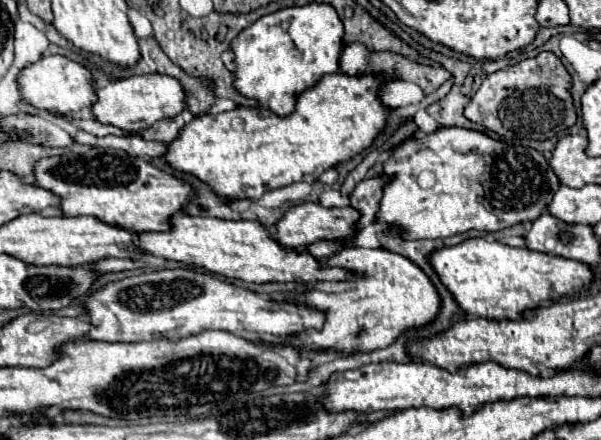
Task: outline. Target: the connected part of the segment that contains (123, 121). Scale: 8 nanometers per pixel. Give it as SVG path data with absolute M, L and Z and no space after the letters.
M143 75L143 77L127 77L121 81L113 81L103 89L97 89L97 103L91 107L93 115L101 123L111 123L127 131L149 129L153 123L161 119L173 119L185 109L185 89L179 79L171 75Z

